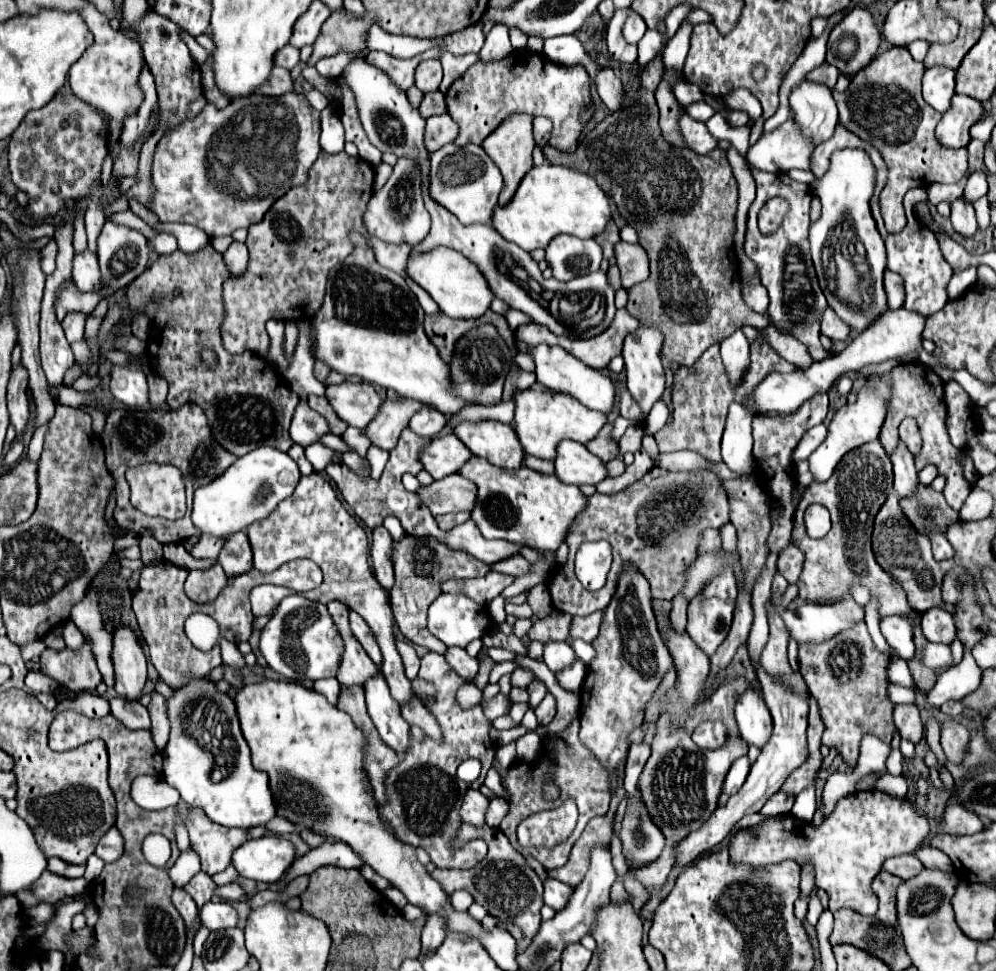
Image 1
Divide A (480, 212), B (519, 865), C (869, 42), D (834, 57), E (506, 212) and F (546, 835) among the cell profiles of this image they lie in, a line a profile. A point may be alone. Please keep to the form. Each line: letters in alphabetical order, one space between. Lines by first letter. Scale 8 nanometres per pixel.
A
B
C D
E
F

